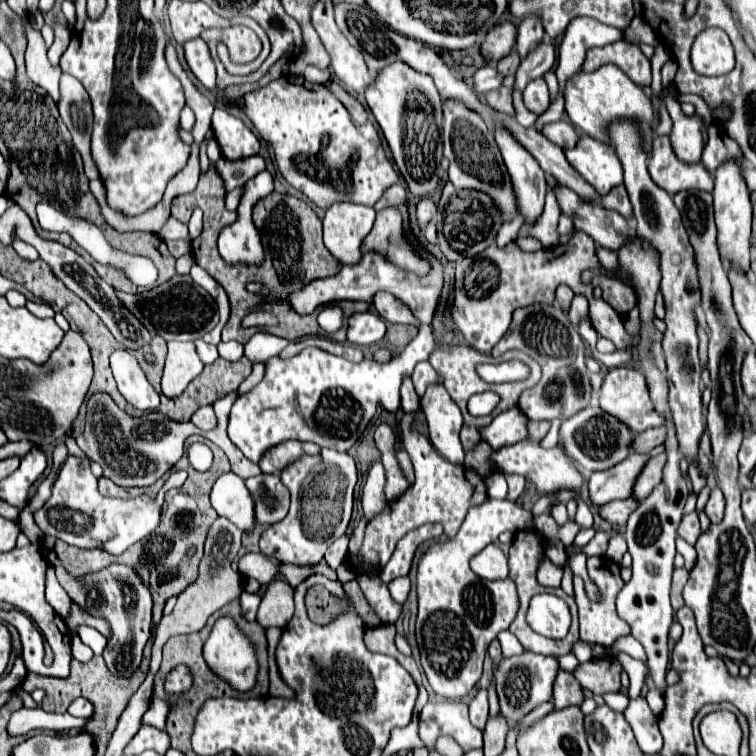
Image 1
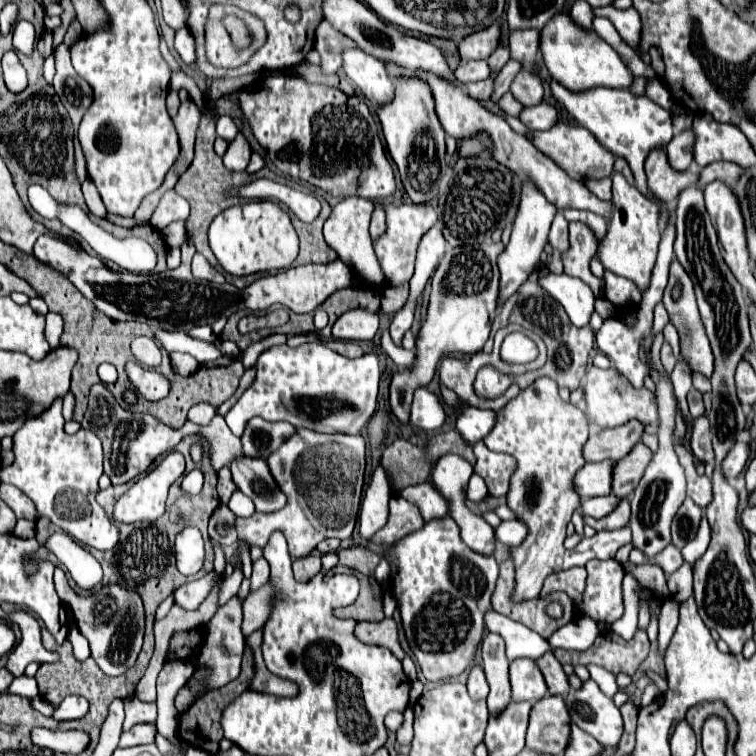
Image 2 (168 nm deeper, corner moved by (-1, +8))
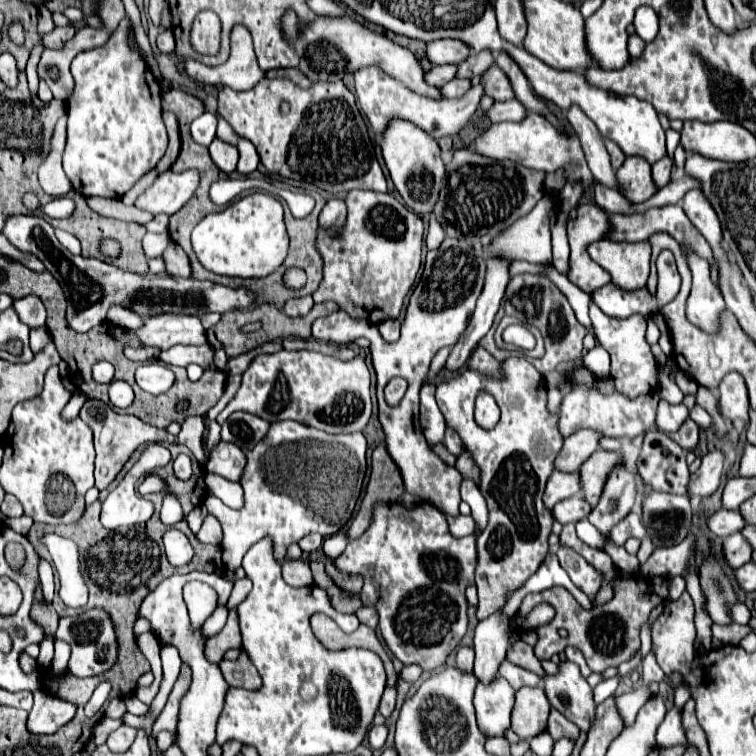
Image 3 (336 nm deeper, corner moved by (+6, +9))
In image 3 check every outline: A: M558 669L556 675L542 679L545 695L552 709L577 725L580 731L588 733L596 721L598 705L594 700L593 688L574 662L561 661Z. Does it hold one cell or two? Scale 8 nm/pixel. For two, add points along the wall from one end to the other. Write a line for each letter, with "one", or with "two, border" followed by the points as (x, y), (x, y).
A: one

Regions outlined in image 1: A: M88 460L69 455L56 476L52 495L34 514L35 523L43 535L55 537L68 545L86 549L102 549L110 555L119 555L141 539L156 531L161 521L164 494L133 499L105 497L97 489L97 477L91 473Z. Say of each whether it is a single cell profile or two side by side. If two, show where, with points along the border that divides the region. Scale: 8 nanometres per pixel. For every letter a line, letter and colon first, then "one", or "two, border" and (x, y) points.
A: one

